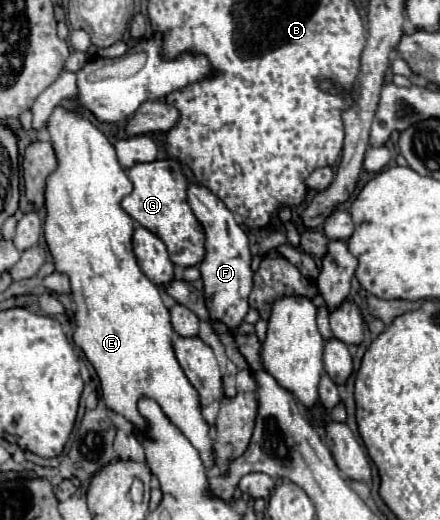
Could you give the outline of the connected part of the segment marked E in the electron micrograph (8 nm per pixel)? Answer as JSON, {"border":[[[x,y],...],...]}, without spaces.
{"border":[[[55,108],[49,116],[47,130],[53,140],[53,148],[59,160],[59,168],[47,178],[47,192],[45,192],[45,240],[49,246],[49,252],[55,262],[55,270],[63,272],[71,278],[71,296],[77,304],[75,310],[75,322],[77,330],[73,334],[75,344],[85,352],[87,360],[93,364],[101,388],[103,388],[103,400],[105,406],[121,416],[125,416],[139,432],[147,432],[147,420],[139,414],[137,402],[141,398],[153,398],[165,416],[185,434],[185,438],[199,450],[199,456],[207,470],[215,466],[215,454],[213,446],[215,442],[209,436],[211,424],[201,414],[201,402],[197,390],[187,380],[183,368],[179,366],[171,336],[173,326],[169,320],[169,310],[165,308],[159,288],[145,278],[145,274],[139,270],[131,236],[135,222],[133,218],[121,208],[121,200],[133,190],[131,180],[127,178],[127,172],[119,166],[115,148],[109,144],[103,132],[99,132],[87,118],[67,112],[63,108]]]}

